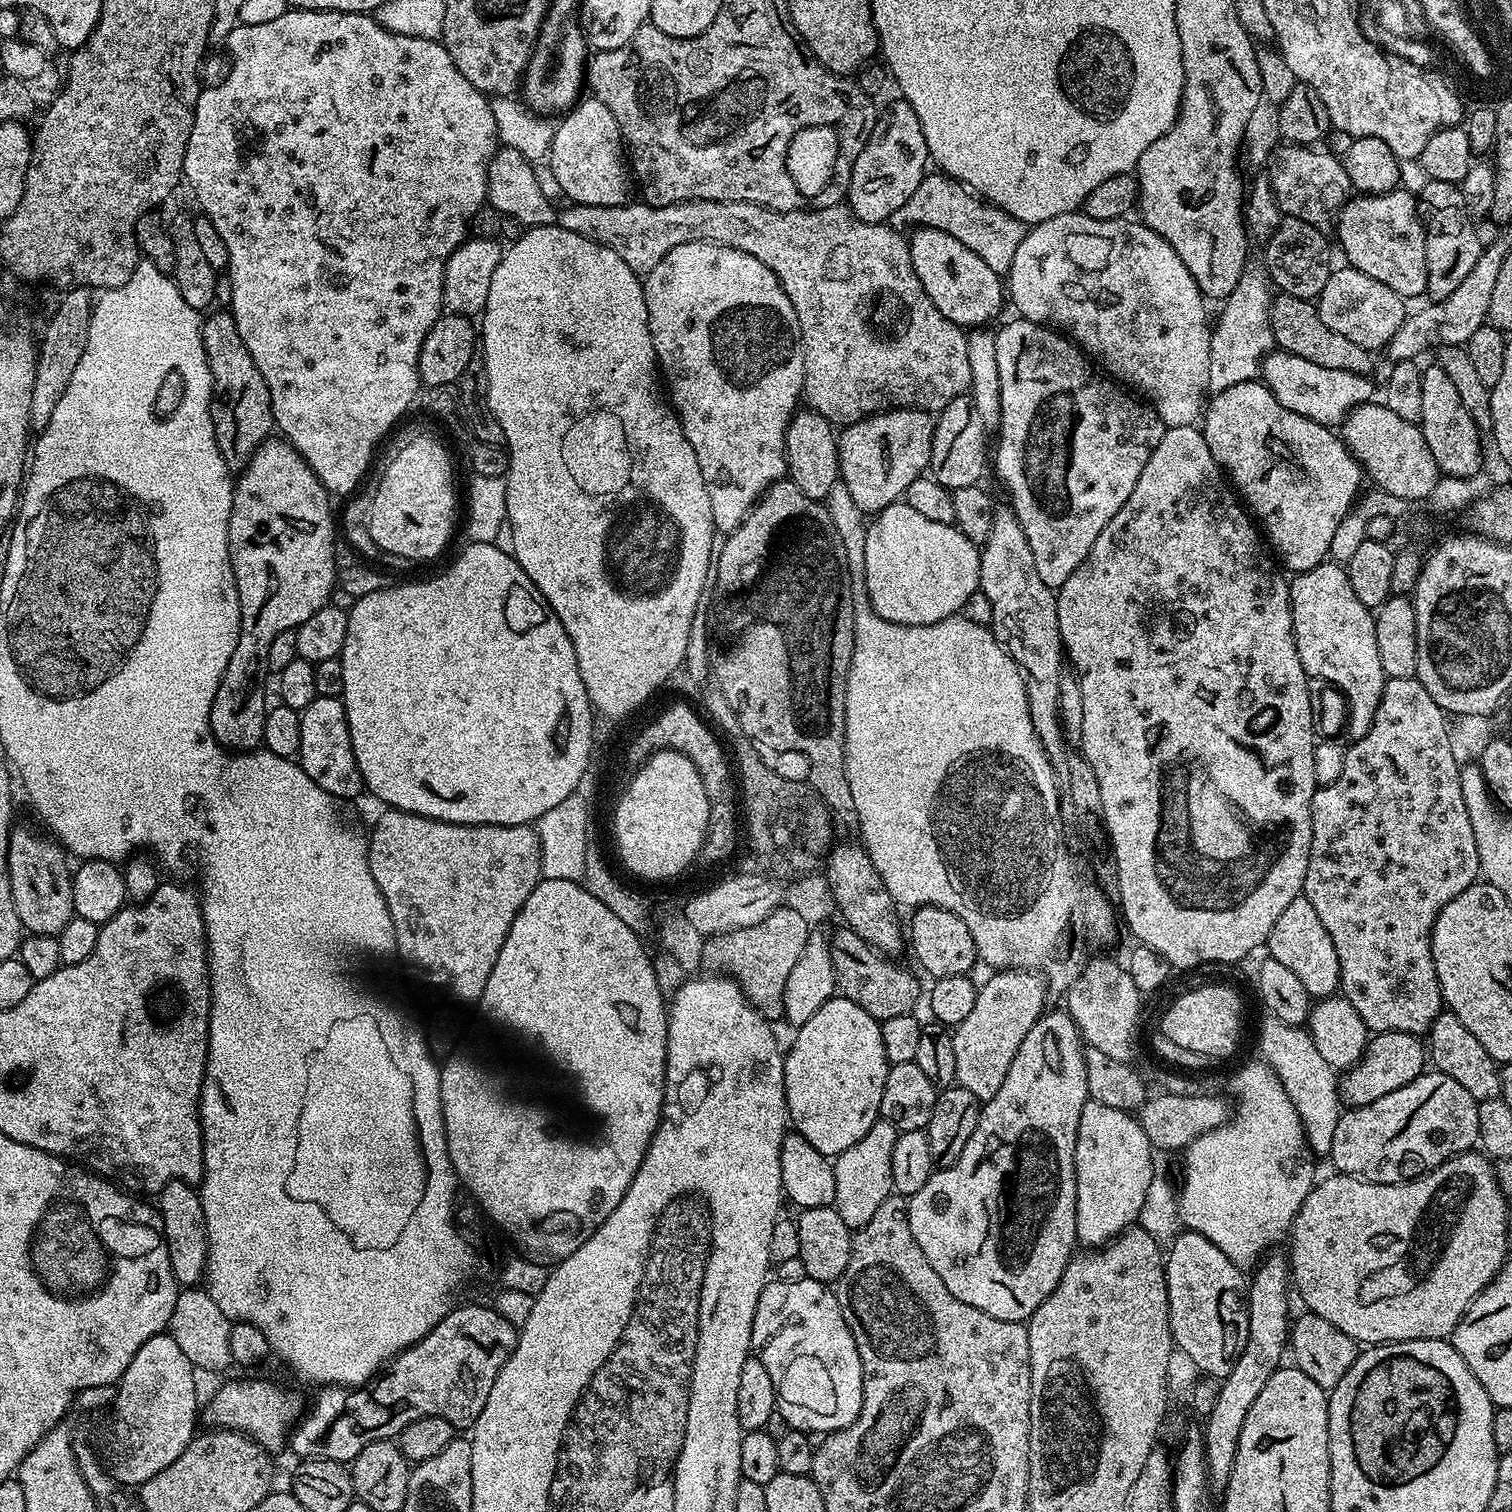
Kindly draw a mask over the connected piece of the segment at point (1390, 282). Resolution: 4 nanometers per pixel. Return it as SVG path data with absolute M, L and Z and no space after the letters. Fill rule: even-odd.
M1397 186L1388 193L1353 195L1338 213L1337 230L1340 248L1351 267L1362 274L1370 274L1370 278L1378 278L1382 286L1390 286L1399 296L1423 297L1427 293L1424 222L1413 193Z

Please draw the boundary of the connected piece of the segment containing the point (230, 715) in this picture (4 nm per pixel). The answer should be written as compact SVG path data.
M269 438L265 440L260 449L254 453L252 460L243 472L235 477L234 487L232 490L232 509L230 510L230 530L228 531L228 549L230 550L230 566L234 570L234 582L238 590L238 602L240 603L240 633L234 654L230 654L230 662L222 674L222 678L216 687L214 702L210 706L208 715L208 729L214 734L214 738L222 747L231 750L236 754L248 754L253 750L259 749L264 742L264 719L268 717L270 707L269 701L264 701L264 679L270 676L268 667L268 655L270 654L270 642L278 638L278 634L291 632L304 624L315 611L329 603L333 588L337 587L336 583L336 564L338 555L336 548L332 543L338 540L338 528L332 525L332 508L328 505L330 493L324 489L322 482L310 470L310 466L298 454L298 450L292 447L287 440L283 438Z

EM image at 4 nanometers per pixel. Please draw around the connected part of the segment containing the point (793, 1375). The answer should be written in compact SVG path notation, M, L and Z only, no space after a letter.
M807 1278L798 1282L769 1279L754 1310L752 1352L766 1366L770 1382L774 1382L776 1411L786 1418L789 1429L809 1434L840 1432L858 1418L864 1397L864 1371L850 1326L846 1326L838 1298L829 1285Z

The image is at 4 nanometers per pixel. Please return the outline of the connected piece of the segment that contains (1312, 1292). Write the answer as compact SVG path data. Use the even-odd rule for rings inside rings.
M1469 1150L1450 1158L1432 1172L1426 1172L1414 1180L1405 1180L1403 1184L1371 1184L1358 1176L1331 1174L1324 1181L1313 1183L1306 1202L1292 1219L1290 1241L1292 1240L1292 1260L1290 1256L1290 1280L1294 1292L1300 1295L1303 1307L1309 1312L1326 1318L1330 1326L1338 1326L1342 1334L1354 1338L1364 1346L1377 1344L1397 1344L1407 1340L1443 1340L1451 1337L1452 1331L1464 1317L1464 1312L1472 1305L1472 1299L1498 1274L1498 1270L1509 1259L1510 1249L1506 1246L1506 1222L1510 1218L1509 1201L1496 1181L1496 1169L1493 1161L1479 1151Z

